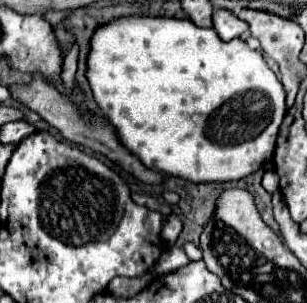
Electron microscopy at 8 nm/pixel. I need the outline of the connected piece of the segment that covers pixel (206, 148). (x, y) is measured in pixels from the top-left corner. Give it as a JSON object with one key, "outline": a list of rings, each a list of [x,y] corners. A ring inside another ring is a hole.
{"outline":[[[122,17],[104,27],[100,27],[90,43],[88,55],[88,81],[94,93],[94,101],[106,115],[106,119],[116,127],[118,139],[122,145],[132,151],[148,169],[158,169],[194,183],[202,181],[238,181],[262,167],[274,153],[274,139],[278,135],[278,127],[286,115],[284,103],[284,87],[274,75],[274,71],[266,65],[262,53],[252,51],[246,41],[240,37],[232,41],[222,41],[214,29],[196,27],[190,19],[168,19],[168,17]]]}

